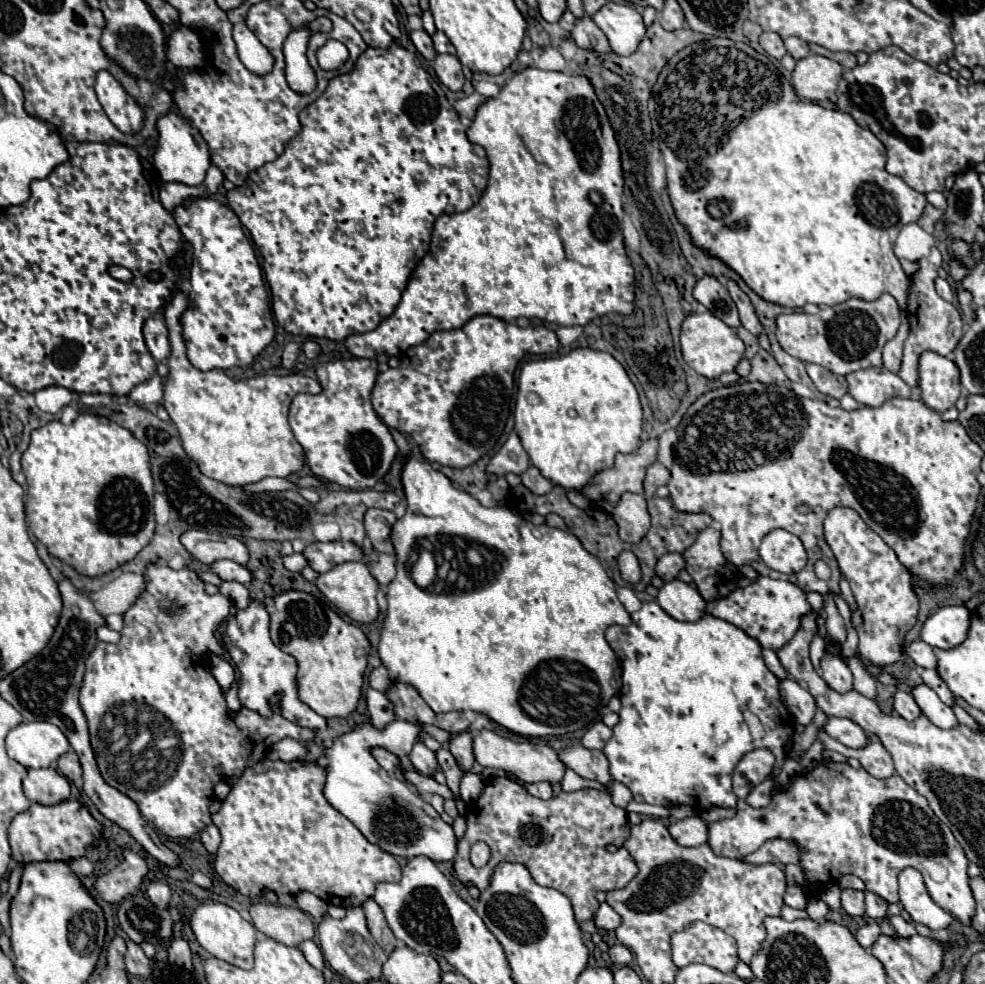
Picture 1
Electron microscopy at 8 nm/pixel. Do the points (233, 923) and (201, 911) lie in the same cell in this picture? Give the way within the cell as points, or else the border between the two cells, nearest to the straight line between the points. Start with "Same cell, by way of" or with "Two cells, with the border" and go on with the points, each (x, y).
Same cell, by way of (217, 915)

